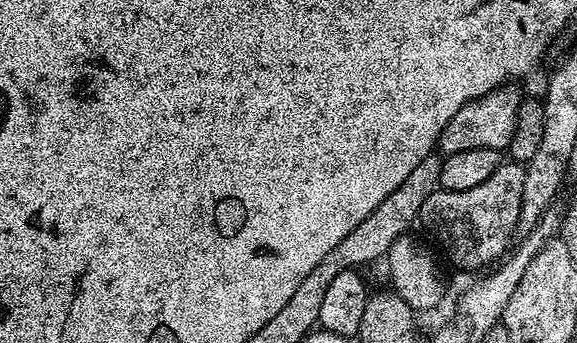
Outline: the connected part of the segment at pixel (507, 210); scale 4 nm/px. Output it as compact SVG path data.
M503 161L495 169L495 173L491 173L487 181L475 185L475 189L437 190L432 193L423 204L419 223L433 234L442 253L459 270L480 272L485 269L480 267L485 267L488 263L496 264L510 250L509 242L512 241L513 234L518 234L524 177L525 169L522 164Z

